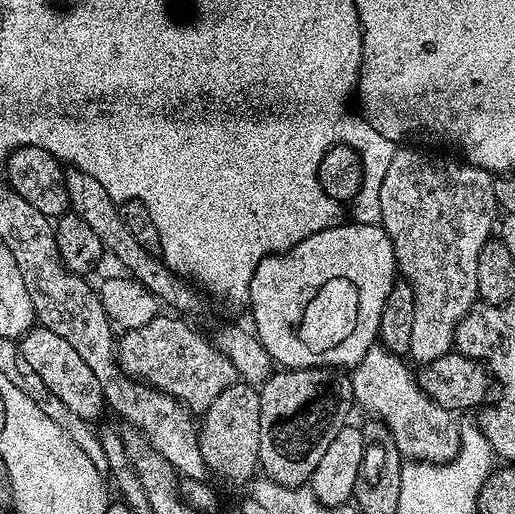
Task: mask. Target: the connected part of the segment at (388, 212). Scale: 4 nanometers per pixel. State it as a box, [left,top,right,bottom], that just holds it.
[381,148,497,362]

